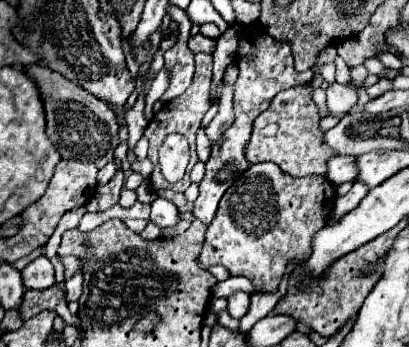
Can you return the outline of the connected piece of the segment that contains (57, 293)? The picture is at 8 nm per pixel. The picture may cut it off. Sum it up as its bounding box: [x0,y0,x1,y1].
[19,282,81,328]

